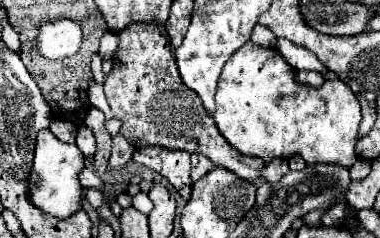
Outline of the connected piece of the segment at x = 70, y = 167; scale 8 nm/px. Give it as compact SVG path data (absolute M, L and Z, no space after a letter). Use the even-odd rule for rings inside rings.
M48 128L41 130L36 137L35 157L29 175L30 201L55 219L69 219L83 209L83 187L79 183L79 173L83 167L85 159L75 143L61 142Z

